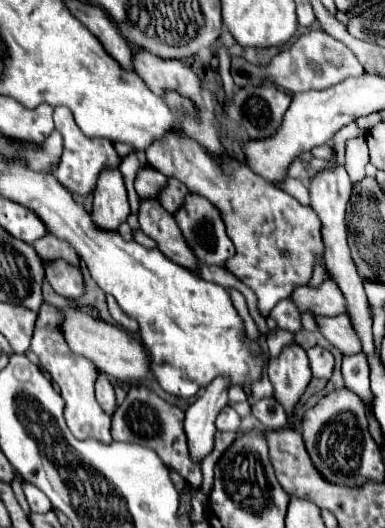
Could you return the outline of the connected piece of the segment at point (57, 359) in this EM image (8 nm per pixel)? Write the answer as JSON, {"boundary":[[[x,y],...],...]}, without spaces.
{"boundary":[[[43,304],[37,314],[31,350],[37,354],[39,362],[49,372],[49,376],[59,384],[59,392],[65,400],[65,420],[67,420],[69,430],[73,432],[73,436],[81,438],[81,440],[95,438],[103,444],[109,444],[111,442],[111,434],[109,434],[111,418],[101,410],[101,406],[95,398],[95,382],[97,382],[97,376],[101,374],[101,370],[93,362],[89,362],[89,358],[69,350],[69,346],[65,344],[65,336],[61,332],[63,318],[65,316],[61,314],[59,308],[55,308],[51,304]]]}

